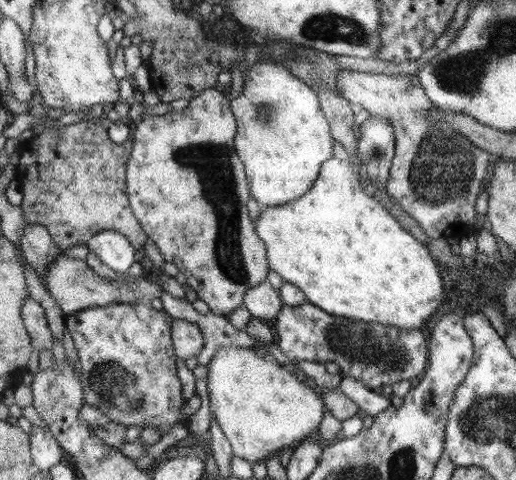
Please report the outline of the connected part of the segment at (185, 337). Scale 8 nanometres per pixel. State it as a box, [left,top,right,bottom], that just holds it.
[172,320,204,359]

